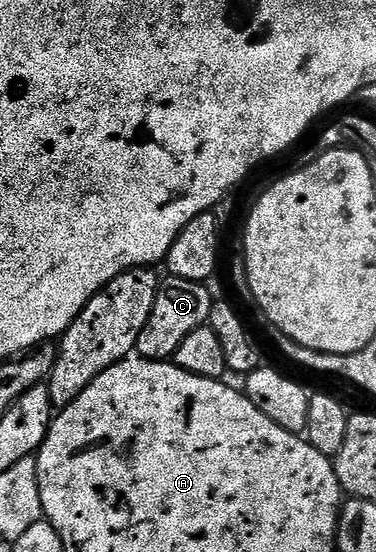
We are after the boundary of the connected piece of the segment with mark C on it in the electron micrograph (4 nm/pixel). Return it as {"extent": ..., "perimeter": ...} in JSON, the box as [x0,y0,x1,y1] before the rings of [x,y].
{"extent":[135,275,213,361],"perimeter":[[[168,275],[166,279],[155,292],[149,322],[145,322],[145,330],[141,330],[135,343],[135,352],[144,360],[170,361],[177,346],[181,346],[181,342],[185,342],[185,338],[193,334],[193,330],[204,327],[211,319],[213,295],[211,296],[206,283],[172,275]]]}

